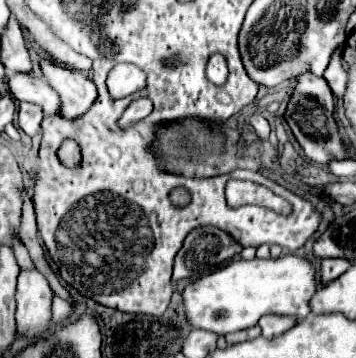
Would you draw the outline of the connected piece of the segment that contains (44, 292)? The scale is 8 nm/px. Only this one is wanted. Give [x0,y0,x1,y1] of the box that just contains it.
[16,269,52,337]

